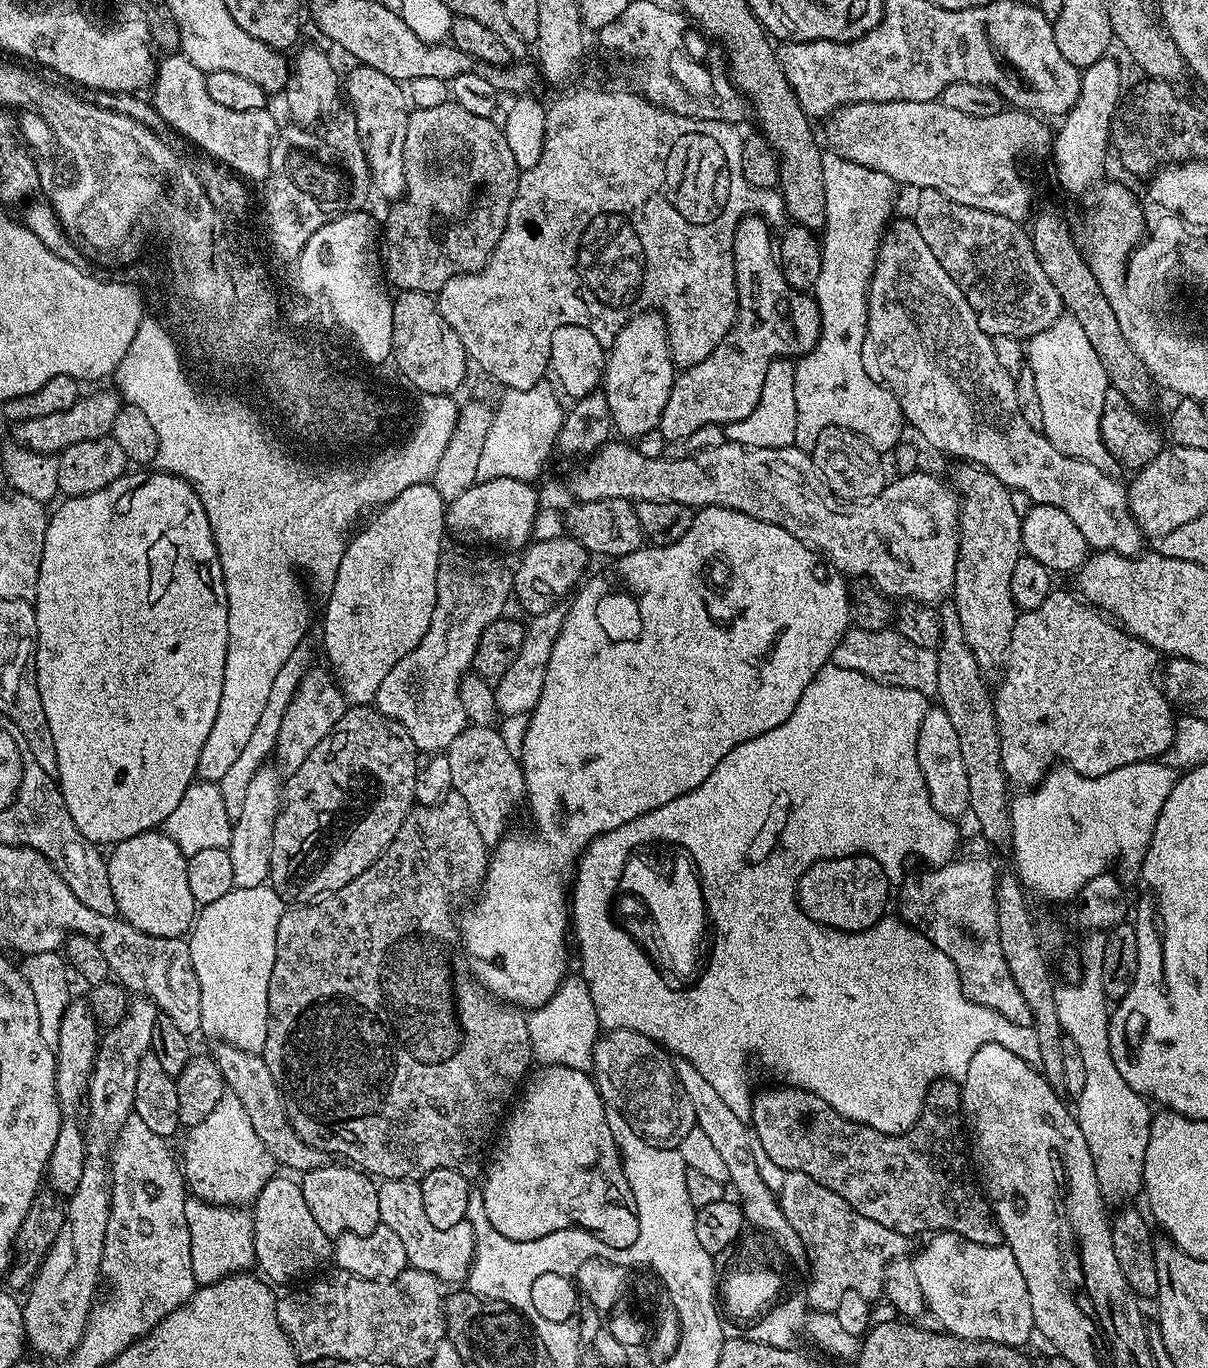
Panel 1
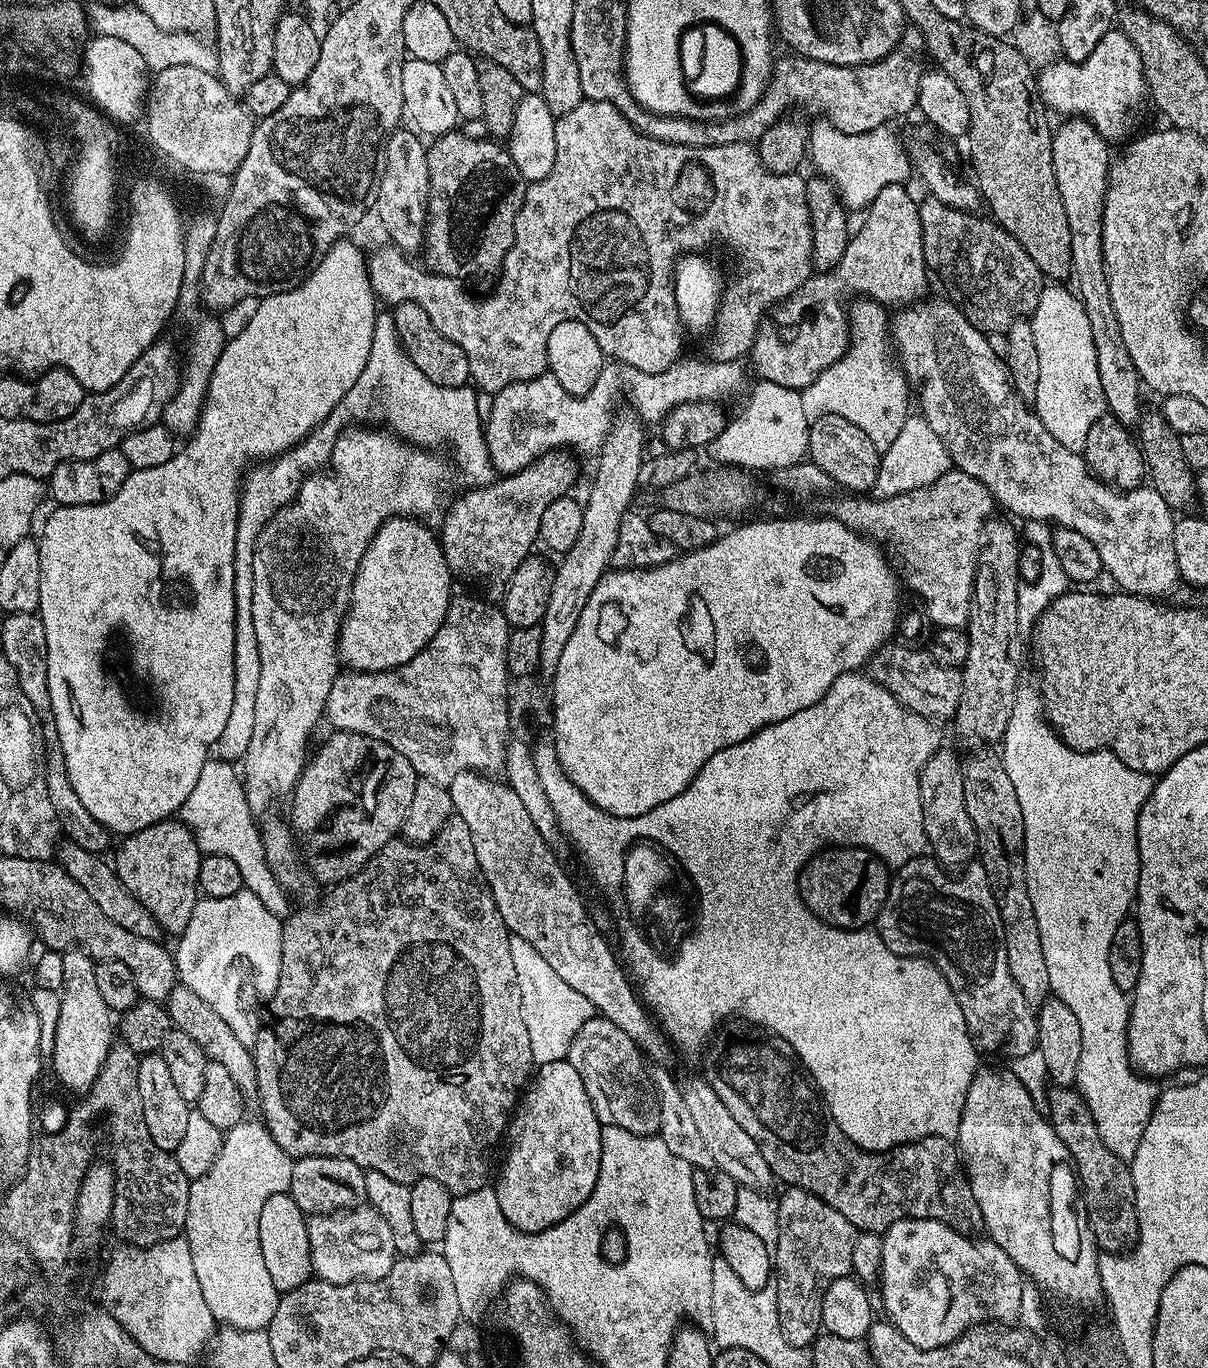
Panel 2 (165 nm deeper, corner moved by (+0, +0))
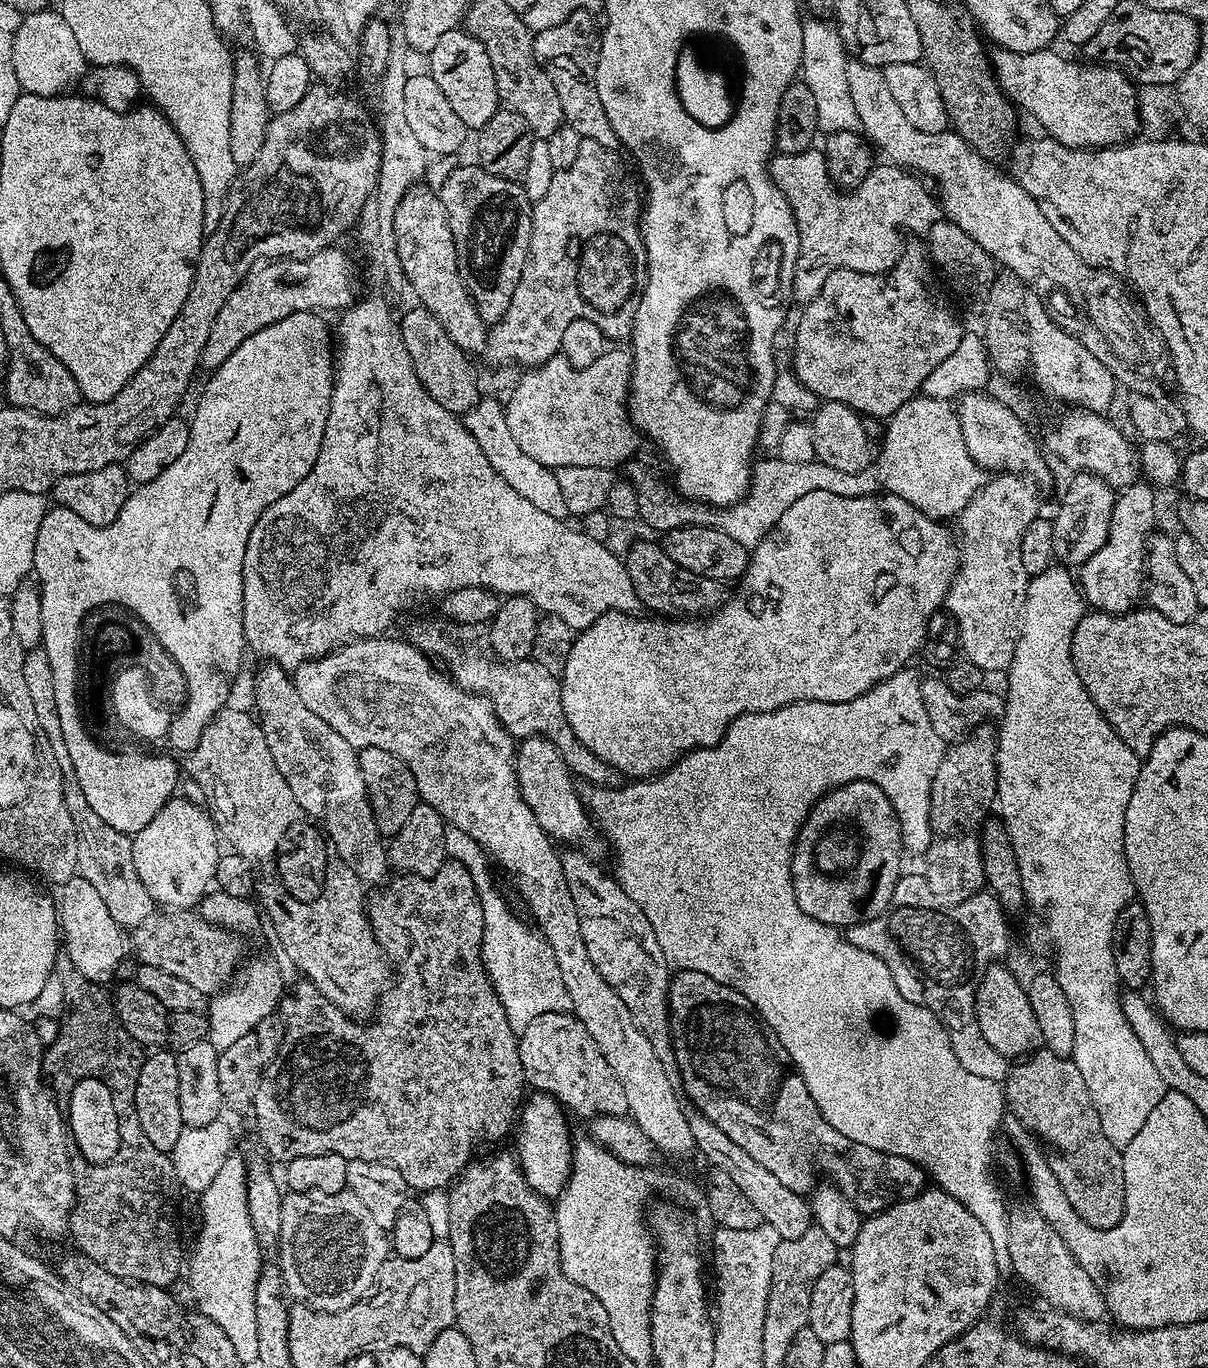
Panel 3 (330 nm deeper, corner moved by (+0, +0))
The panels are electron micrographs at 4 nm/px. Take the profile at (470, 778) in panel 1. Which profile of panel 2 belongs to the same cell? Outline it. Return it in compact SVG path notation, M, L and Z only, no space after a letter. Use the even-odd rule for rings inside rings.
M463 772L455 776L447 790L455 815L470 826L474 854L478 854L478 866L482 866L502 922L512 936L530 942L582 998L590 998L599 1015L630 1034L649 1061L664 1062L669 1041L645 1010L633 983L631 986L628 982L629 973L622 967L613 945L611 948L596 929L583 898L564 873L559 858L552 853L553 845L542 838L538 826L534 826L534 818L522 806L522 798L507 783L497 780L488 774Z

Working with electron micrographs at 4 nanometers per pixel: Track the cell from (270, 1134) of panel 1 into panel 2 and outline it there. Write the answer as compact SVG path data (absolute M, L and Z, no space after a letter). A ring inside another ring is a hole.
M183 982L177 983L176 987L170 990L166 1007L173 1025L182 1029L189 1038L194 1038L194 1042L202 1046L209 1060L220 1063L227 1070L230 1078L234 1078L234 1086L238 1086L245 1101L255 1101L258 1096L258 1078L253 1049L241 1042L234 1035L234 1030L226 1026L226 1021L206 1002L202 1002L202 998L198 998L198 994L194 994L194 990L190 990Z

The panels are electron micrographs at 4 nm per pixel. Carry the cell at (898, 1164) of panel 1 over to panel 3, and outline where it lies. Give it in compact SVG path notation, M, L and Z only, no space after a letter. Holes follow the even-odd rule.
M680 970L668 982L668 1019L672 1021L672 1049L676 1052L676 1067L682 1092L692 1099L699 1115L710 1118L737 1146L742 1146L758 1166L766 1166L782 1186L791 1192L811 1193L818 1183L816 1168L821 1177L836 1185L862 1214L884 1212L900 1200L917 1196L926 1187L926 1173L919 1164L908 1158L870 1150L844 1134L838 1134L818 1110L806 1082L799 1072L789 1070L789 1061L772 1029L761 1023L760 1014L743 994L729 984L710 978L698 970Z

